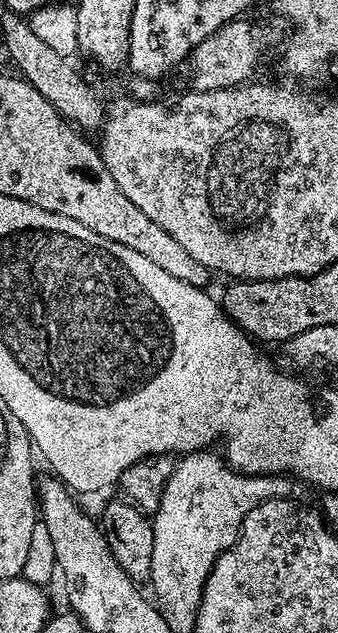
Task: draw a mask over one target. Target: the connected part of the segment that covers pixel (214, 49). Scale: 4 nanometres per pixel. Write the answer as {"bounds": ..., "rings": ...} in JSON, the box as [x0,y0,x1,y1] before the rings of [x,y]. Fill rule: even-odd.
{"bounds":[188,19,280,92],"rings":[[[248,19],[227,21],[214,35],[202,39],[188,54],[188,81],[195,92],[214,91],[215,89],[232,89],[243,85],[248,77],[260,65],[260,60],[280,41],[280,29],[276,25],[263,25],[256,21],[251,25]]]}

